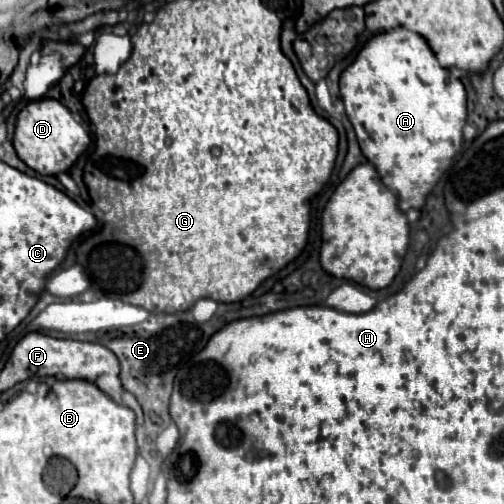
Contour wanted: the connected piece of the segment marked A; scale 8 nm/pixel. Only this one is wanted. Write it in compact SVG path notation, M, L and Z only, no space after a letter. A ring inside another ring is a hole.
M398 27L378 33L366 43L354 63L340 77L340 99L344 101L350 123L354 125L362 153L370 163L374 163L382 183L396 195L400 209L420 209L426 203L426 195L434 189L462 147L466 91L460 83L460 71L442 69L424 37Z

